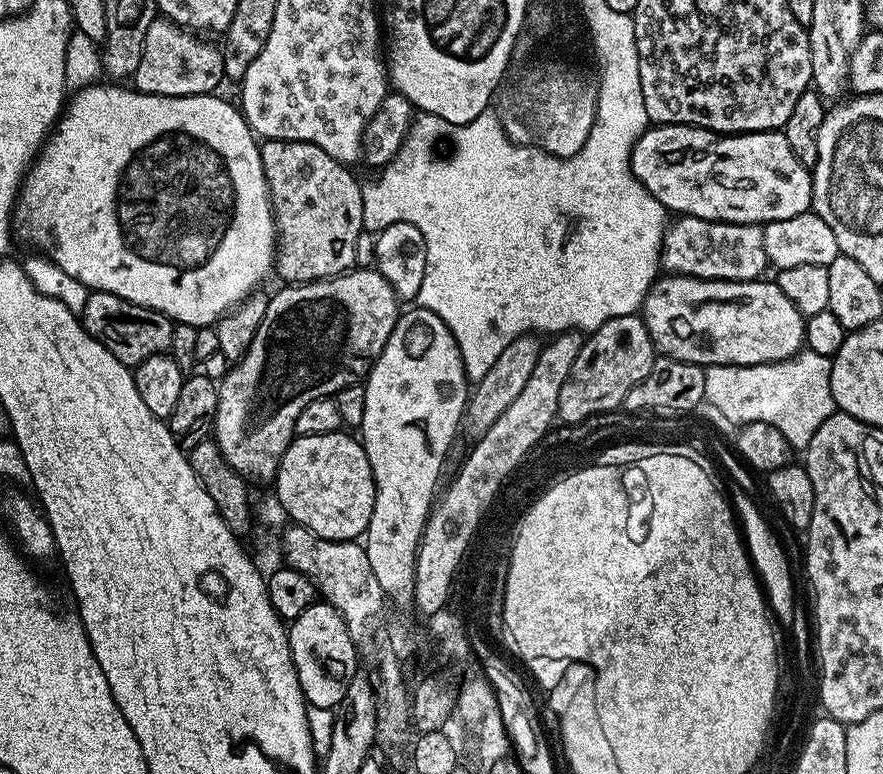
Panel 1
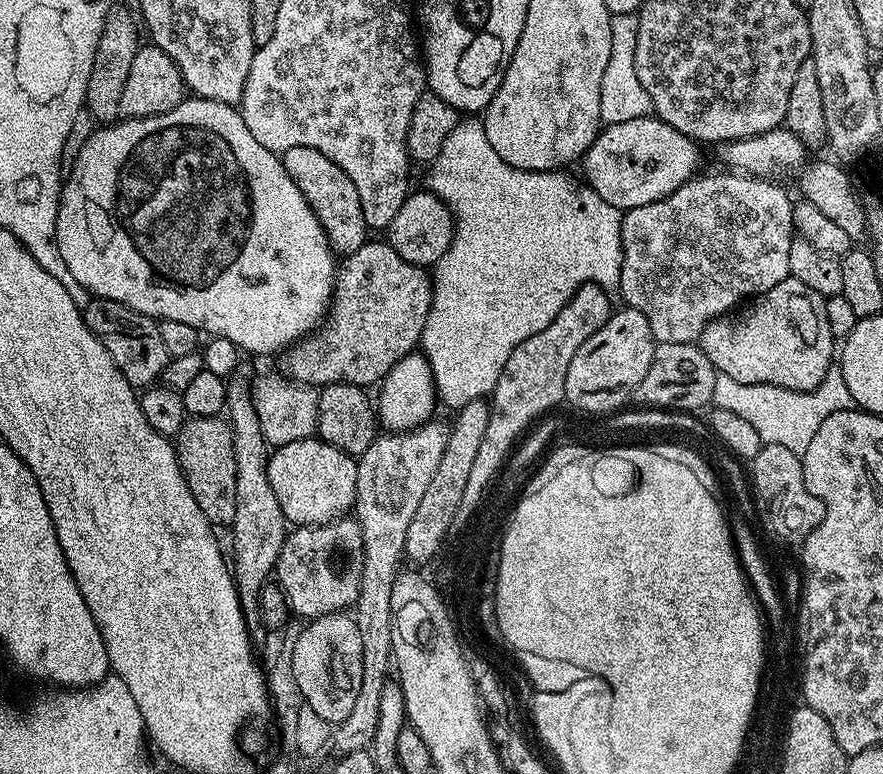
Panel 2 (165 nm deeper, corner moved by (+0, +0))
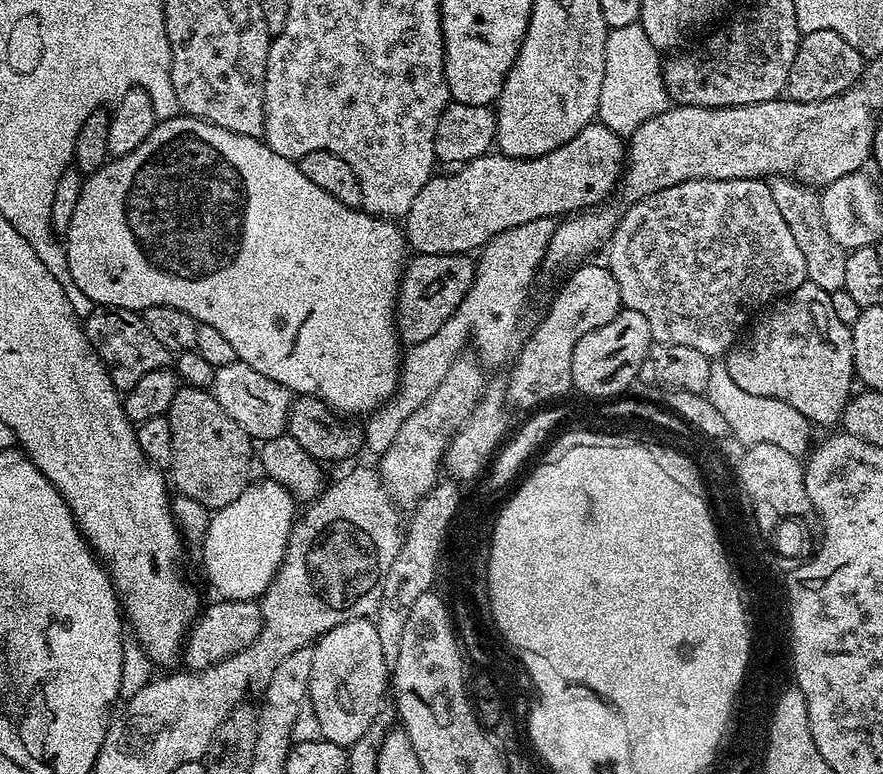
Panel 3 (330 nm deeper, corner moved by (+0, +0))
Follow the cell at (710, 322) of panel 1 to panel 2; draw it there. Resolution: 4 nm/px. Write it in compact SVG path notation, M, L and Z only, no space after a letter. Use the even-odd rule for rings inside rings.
M787 276L785 280L778 282L778 286L755 297L747 306L710 321L702 330L698 347L702 354L706 354L706 358L710 358L719 375L734 378L734 382L769 384L782 386L786 390L812 392L834 366L838 341L830 334L830 322L826 322L825 297L810 290L810 286L803 282L798 282L798 278Z

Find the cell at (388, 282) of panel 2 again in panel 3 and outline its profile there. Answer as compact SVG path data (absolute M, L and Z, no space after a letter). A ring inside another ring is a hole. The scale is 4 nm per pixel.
M459 252L413 255L404 265L400 288L396 291L396 331L401 345L411 346L434 338L434 334L446 326L454 310L462 306L475 277L476 260L471 255Z

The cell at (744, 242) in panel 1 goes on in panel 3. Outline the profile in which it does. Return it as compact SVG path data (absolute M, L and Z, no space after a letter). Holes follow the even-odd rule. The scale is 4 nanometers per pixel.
M763 179L687 180L678 186L658 190L644 197L643 200L629 203L627 206L629 208L625 210L624 216L622 212L617 219L612 238L606 245L606 253L608 252L606 266L614 274L614 282L618 282L621 305L630 310L638 310L638 314L646 317L652 339L657 344L691 346L693 350L702 350L702 354L706 354L709 358L723 357L728 349L740 339L746 325L761 309L771 305L777 298L783 298L794 290L798 290L798 286L802 286L808 279L806 258L802 258L802 250L798 250L798 242L794 242L794 234L790 234L790 226L786 226L786 218L782 218L778 205L774 203L771 187Z

